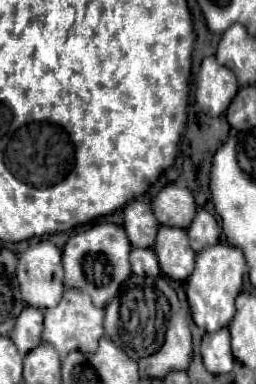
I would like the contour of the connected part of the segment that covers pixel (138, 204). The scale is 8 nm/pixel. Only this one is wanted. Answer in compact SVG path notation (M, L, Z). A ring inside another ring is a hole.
M131 201L125 209L125 231L133 247L153 247L159 223L145 201Z

